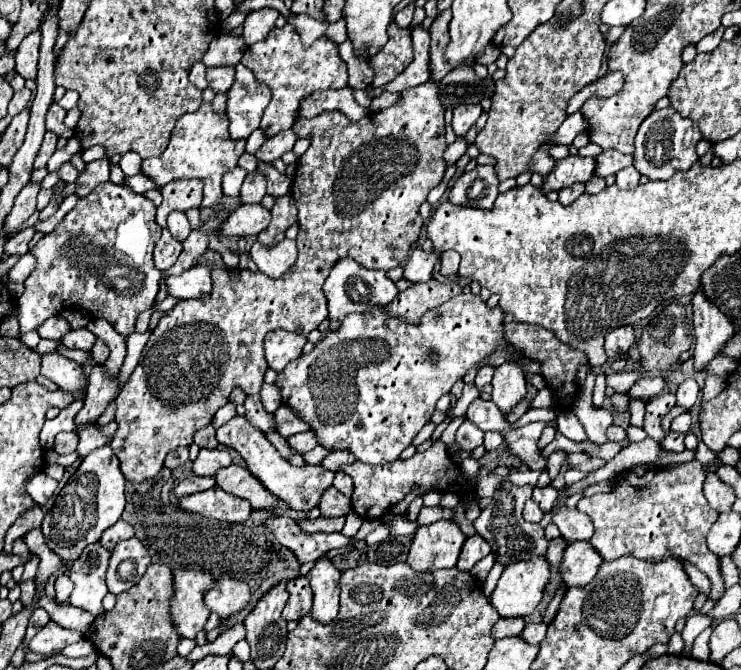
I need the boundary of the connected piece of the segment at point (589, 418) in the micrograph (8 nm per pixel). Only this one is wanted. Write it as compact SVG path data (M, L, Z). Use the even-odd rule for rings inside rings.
M588 371L586 383L578 391L578 397L576 397L576 403L574 403L572 411L576 413L576 417L584 425L584 431L588 433L588 439L602 445L602 443L606 443L606 429L612 425L612 413L604 407L594 407L594 403L592 403L594 379L596 379L596 375L592 371Z

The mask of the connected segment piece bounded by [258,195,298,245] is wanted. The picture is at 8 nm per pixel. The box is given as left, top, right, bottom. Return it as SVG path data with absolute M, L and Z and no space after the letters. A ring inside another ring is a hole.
M290 195L278 197L274 207L272 207L272 223L258 235L258 241L264 245L274 245L280 241L280 235L284 235L284 231L294 225L298 219L298 209L292 201Z

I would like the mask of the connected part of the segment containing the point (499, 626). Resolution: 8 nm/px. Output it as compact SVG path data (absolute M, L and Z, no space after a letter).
M500 617L496 621L496 625L492 627L492 637L494 639L502 639L502 637L520 635L522 629L524 629L524 619L520 619L520 617L510 617L510 619Z

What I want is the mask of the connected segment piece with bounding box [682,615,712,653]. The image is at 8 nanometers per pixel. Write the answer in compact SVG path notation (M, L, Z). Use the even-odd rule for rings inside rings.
M692 615L688 621L686 621L686 627L682 631L682 639L684 639L684 651L690 653L692 651L692 645L694 645L694 639L706 629L712 625L712 619L708 615Z

